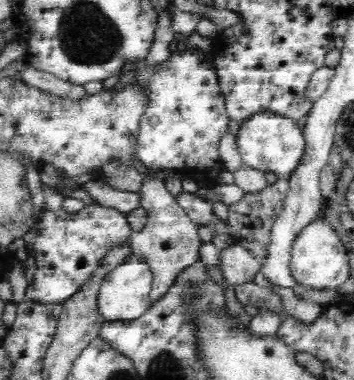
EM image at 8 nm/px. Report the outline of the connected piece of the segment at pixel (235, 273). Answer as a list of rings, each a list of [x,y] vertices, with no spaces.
[[[235,242],[221,248],[217,260],[224,280],[232,286],[253,281],[262,267],[261,260],[256,259],[251,251]]]

